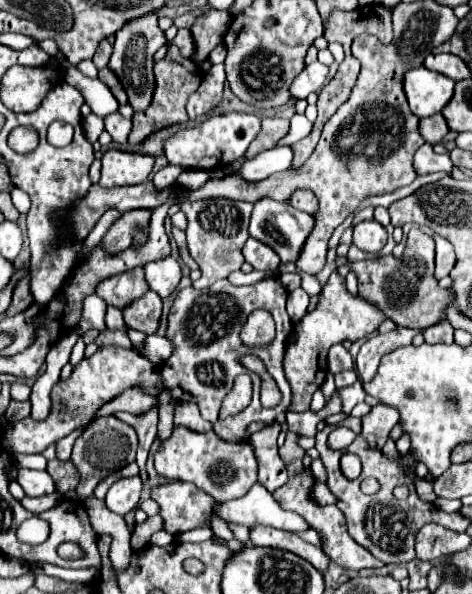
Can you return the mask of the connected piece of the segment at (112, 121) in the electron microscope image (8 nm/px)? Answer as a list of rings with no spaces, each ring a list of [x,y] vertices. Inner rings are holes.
[[[116,111],[112,115],[106,115],[104,123],[106,123],[106,131],[112,135],[114,141],[118,141],[118,143],[126,143],[128,141],[128,135],[130,135],[130,129],[132,129],[132,121],[130,119],[124,119]]]

